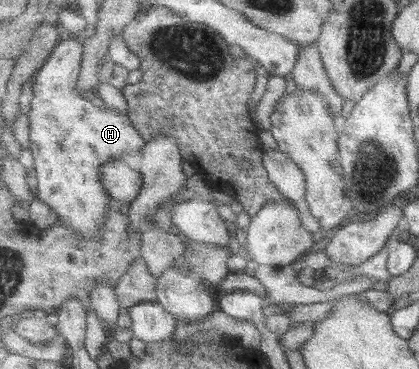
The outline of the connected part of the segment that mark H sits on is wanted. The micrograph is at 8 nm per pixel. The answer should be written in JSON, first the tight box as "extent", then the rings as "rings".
{"extent":[31,37,147,236],"rings":[[[70,37],[61,41],[51,58],[47,61],[35,79],[34,98],[31,101],[31,141],[34,153],[38,181],[38,197],[50,203],[63,222],[67,222],[71,228],[75,228],[79,234],[95,236],[101,233],[105,226],[105,218],[109,217],[109,208],[117,205],[109,195],[104,183],[104,164],[111,163],[114,159],[121,159],[123,155],[140,154],[147,145],[137,124],[129,117],[129,113],[111,107],[111,105],[95,105],[93,101],[85,99],[79,92],[79,81],[82,74],[82,61],[84,59],[84,45]]]}

